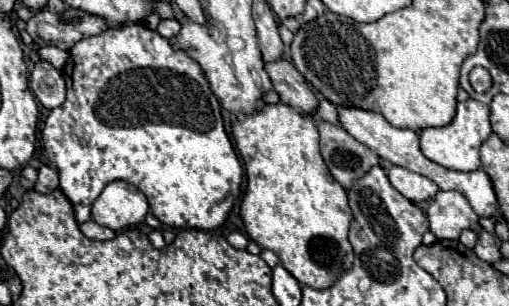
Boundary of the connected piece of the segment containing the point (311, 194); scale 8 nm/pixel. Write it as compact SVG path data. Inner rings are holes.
M277 103L277 105L265 105L261 111L241 119L241 121L235 121L233 123L233 137L235 137L235 143L237 143L237 149L243 157L243 163L245 163L245 173L247 173L247 191L243 195L243 201L241 201L241 217L243 217L243 223L245 223L245 231L247 235L263 249L269 249L273 251L279 259L281 259L281 265L301 283L301 285L307 285L307 287L313 287L313 289L329 289L345 271L349 271L353 267L353 247L347 239L349 235L349 223L351 223L351 209L349 209L349 201L347 201L347 191L333 179L333 175L329 173L327 165L323 163L323 157L319 153L319 133L317 133L317 127L311 119L303 117L299 111L295 111L293 107L285 105L285 103Z

